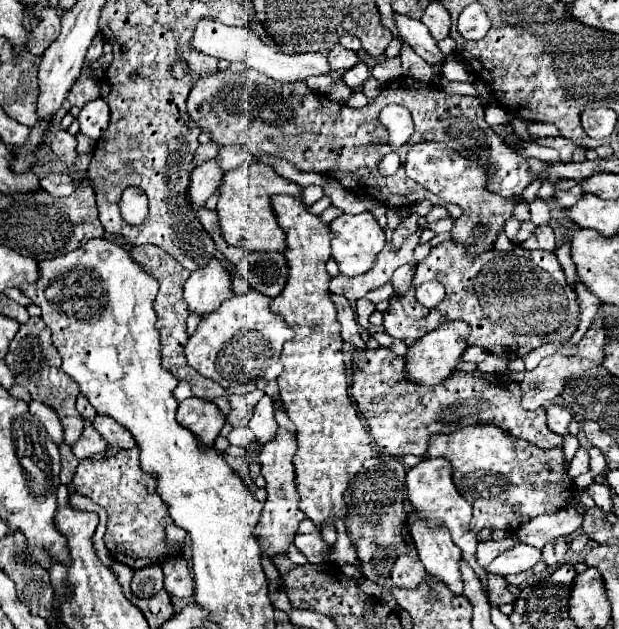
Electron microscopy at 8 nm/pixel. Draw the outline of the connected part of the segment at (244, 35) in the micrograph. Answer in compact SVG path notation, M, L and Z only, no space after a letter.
M202 19L196 25L196 31L190 39L190 47L194 51L212 55L216 59L226 59L226 61L244 61L248 67L272 77L278 83L294 83L308 79L312 75L326 75L330 71L328 59L324 53L304 53L304 55L286 55L276 45L267 45L258 35L250 31L250 27L228 27L218 21L208 21Z

